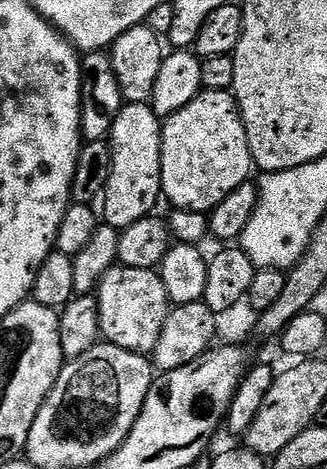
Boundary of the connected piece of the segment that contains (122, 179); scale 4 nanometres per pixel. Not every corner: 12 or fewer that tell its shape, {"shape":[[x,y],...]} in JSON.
{"shape":[[150,103],[110,121],[101,216],[122,230],[161,200],[163,124]]}

